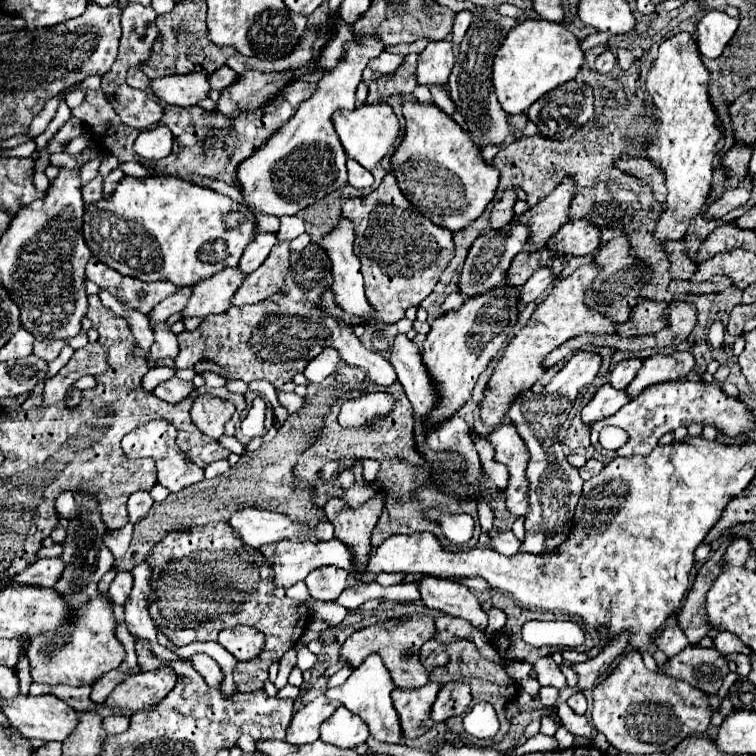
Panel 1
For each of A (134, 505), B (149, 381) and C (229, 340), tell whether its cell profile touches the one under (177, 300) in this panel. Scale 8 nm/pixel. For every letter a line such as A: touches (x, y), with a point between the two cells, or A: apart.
A: apart
B: apart
C: apart

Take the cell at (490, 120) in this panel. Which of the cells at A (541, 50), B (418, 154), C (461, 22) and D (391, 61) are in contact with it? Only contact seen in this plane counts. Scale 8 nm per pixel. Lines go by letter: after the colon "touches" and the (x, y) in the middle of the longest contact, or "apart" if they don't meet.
A: touches (492, 71)
B: touches (473, 140)
C: touches (467, 29)
D: apart

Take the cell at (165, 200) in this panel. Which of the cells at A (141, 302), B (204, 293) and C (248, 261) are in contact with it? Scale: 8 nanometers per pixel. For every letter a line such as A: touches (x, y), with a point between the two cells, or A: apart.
A: touches (131, 276)
B: touches (214, 274)
C: touches (245, 248)

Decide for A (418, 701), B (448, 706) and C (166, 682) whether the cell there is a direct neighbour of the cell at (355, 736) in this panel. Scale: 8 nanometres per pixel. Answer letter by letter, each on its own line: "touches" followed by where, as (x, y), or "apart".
A: apart
B: apart
C: apart

